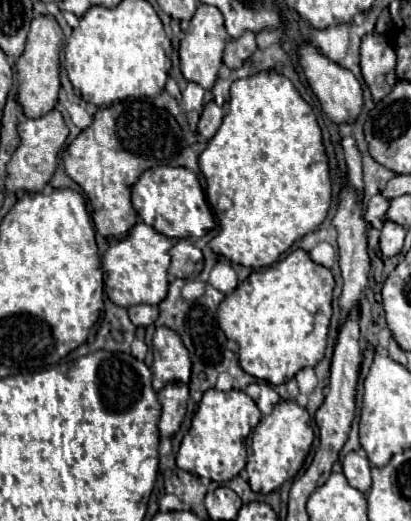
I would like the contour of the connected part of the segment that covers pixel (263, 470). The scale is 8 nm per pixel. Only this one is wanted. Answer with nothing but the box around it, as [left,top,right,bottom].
[247,401,313,493]

